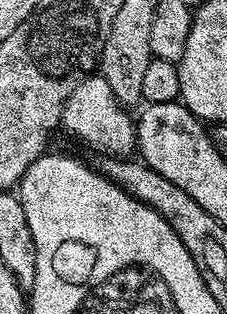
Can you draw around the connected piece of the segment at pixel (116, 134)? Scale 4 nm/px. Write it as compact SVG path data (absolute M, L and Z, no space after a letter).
M93 73L87 79L83 79L70 93L70 97L64 106L62 116L63 130L68 130L77 135L88 146L96 151L104 151L108 157L128 157L137 150L136 125L133 116L128 116L129 108L116 99L101 74Z

